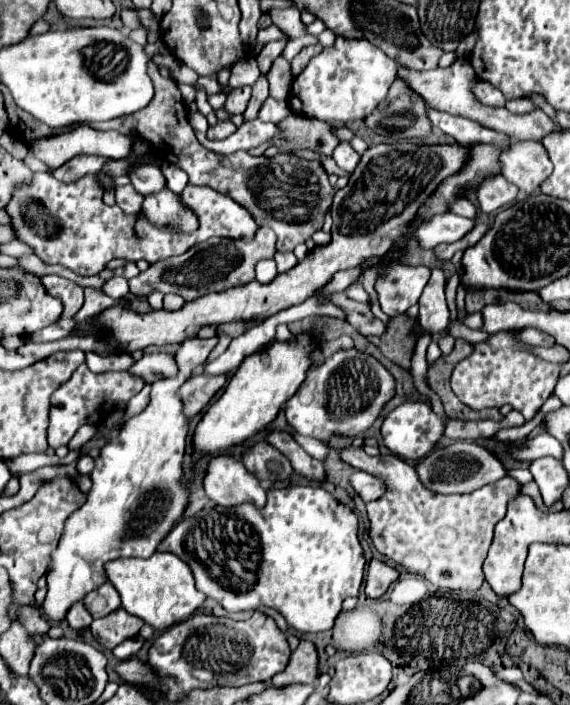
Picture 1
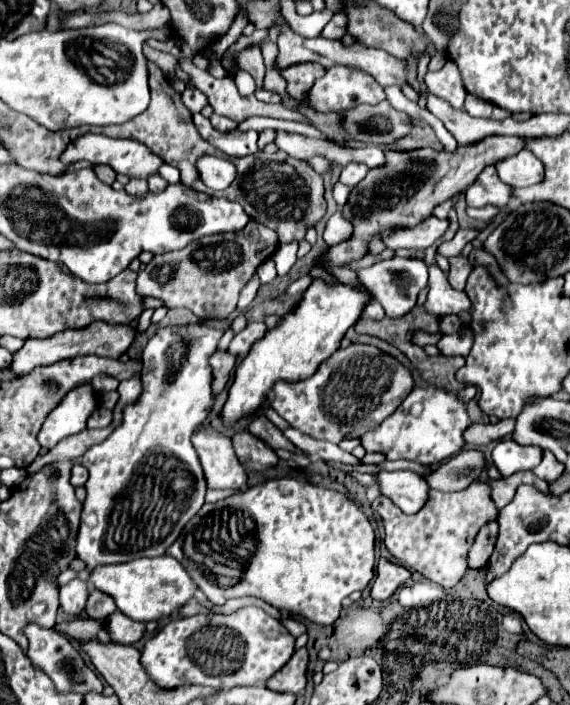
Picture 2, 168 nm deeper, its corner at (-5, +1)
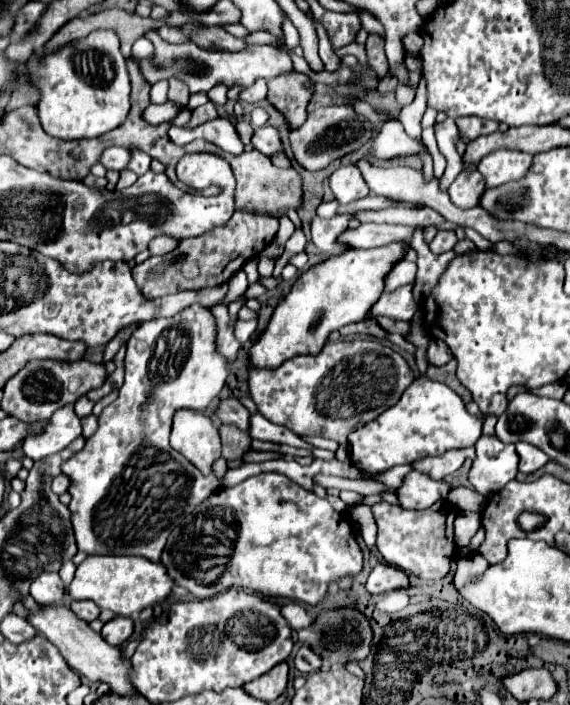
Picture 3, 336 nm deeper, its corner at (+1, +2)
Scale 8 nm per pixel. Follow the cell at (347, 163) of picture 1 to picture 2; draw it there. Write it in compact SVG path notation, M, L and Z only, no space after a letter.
M351 162L351 164L347 164L343 170L341 170L341 182L343 184L347 184L349 188L353 188L357 182L361 182L363 178L365 178L365 174L367 174L367 164L357 164L357 162Z

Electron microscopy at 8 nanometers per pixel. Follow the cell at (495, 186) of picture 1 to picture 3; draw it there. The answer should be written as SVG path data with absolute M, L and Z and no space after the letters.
M461 171L457 181L453 181L447 193L453 205L461 209L471 209L471 207L477 207L477 197L481 189L485 189L485 183L481 181L481 175L477 171L471 171L471 173Z

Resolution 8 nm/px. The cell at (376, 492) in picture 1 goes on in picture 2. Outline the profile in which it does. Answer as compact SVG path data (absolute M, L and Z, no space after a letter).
M381 470L375 474L379 492L387 496L395 506L399 506L405 514L415 514L421 510L421 506L427 500L427 482L423 476L411 470L399 470L399 472L387 472Z

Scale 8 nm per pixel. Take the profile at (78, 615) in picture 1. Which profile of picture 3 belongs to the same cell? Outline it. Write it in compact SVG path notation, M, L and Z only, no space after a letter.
M41 573L33 579L29 593L39 605L53 605L65 597L65 587L57 573Z

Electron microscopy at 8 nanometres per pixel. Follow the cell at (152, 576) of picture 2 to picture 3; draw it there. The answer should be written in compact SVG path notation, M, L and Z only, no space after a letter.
M89 555L77 565L75 577L67 587L67 595L73 601L93 601L101 609L111 609L123 617L135 617L145 607L161 603L171 593L173 579L165 575L161 563L153 563L145 557L121 557L121 555Z

